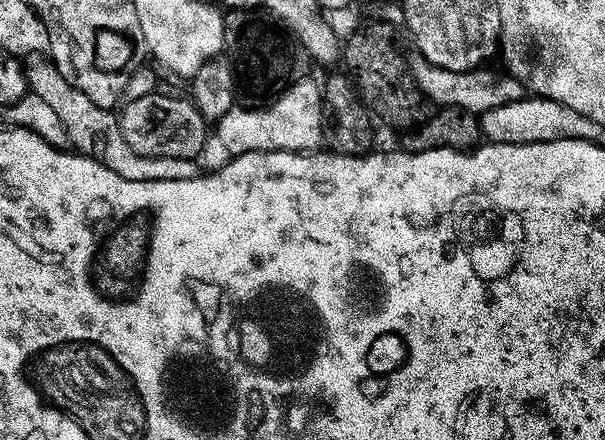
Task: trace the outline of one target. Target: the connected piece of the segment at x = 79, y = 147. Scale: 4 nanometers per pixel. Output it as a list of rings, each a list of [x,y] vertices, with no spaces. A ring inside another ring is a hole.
[[[35,59],[32,65],[26,66],[27,71],[27,88],[33,94],[36,102],[46,103],[50,109],[61,119],[61,123],[65,123],[65,131],[70,148],[76,153],[82,153],[83,156],[93,159],[97,163],[101,163],[105,167],[109,167],[109,171],[113,171],[116,175],[121,175],[121,179],[133,179],[134,181],[164,181],[165,179],[193,179],[200,176],[199,161],[189,157],[174,157],[173,155],[157,155],[156,157],[146,157],[137,151],[133,151],[133,147],[129,147],[129,143],[125,143],[125,135],[121,135],[121,127],[119,126],[119,118],[114,112],[105,107],[97,107],[97,103],[93,103],[93,99],[89,99],[89,95],[85,95],[85,91],[77,91],[77,87],[73,87],[73,83],[69,83],[69,79],[63,76],[63,70],[58,64],[50,65],[49,62],[43,61],[47,59]]]

